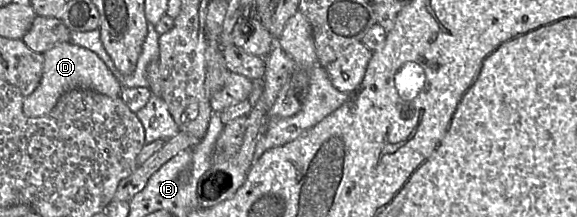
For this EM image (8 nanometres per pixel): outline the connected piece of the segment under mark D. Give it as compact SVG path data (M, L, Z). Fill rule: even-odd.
M63 42L48 49L43 55L44 67L41 81L23 101L23 113L27 117L45 116L55 107L65 92L75 88L90 89L113 98L120 97L123 86L93 51L72 42Z

